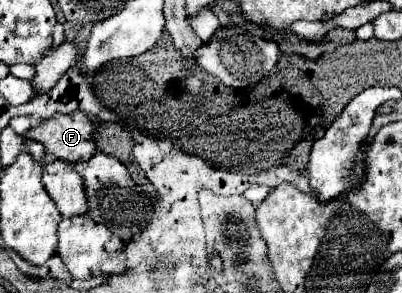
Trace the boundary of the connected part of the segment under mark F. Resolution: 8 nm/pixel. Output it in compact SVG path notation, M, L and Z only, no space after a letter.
M73 112L67 116L59 114L49 120L43 120L37 128L31 128L25 136L41 142L45 146L45 152L53 154L53 158L75 164L77 160L89 160L89 156L93 156L93 152L97 152L97 142L93 138L95 128L97 128L97 122L91 116L85 116L83 112Z

